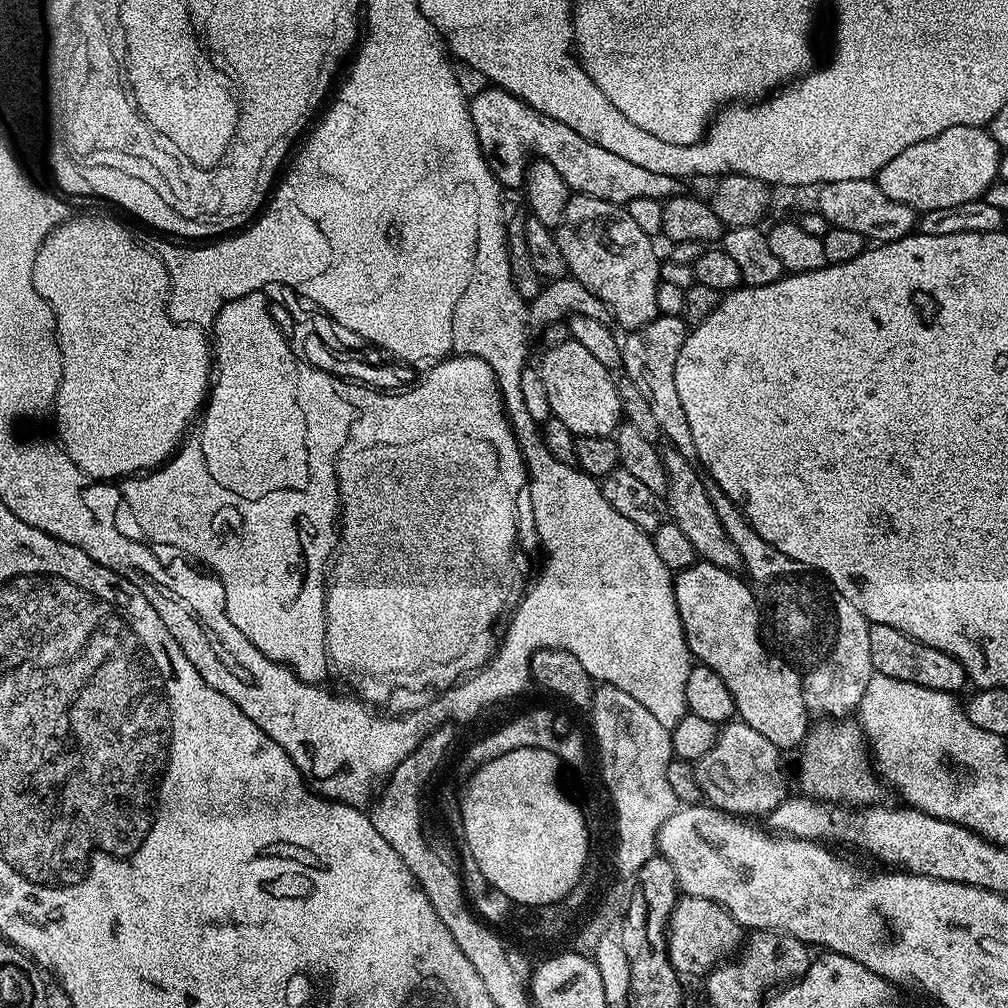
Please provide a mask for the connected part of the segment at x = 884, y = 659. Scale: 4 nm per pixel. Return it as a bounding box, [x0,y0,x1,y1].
[870,624,966,693]

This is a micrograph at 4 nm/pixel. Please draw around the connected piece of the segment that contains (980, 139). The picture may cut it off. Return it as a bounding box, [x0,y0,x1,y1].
[874,126,1001,213]

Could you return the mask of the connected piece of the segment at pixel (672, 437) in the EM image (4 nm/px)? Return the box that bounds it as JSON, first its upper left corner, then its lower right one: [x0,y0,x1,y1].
[620,316,696,460]

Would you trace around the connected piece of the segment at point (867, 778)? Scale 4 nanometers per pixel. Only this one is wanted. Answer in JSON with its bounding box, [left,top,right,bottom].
[800,718,882,806]

